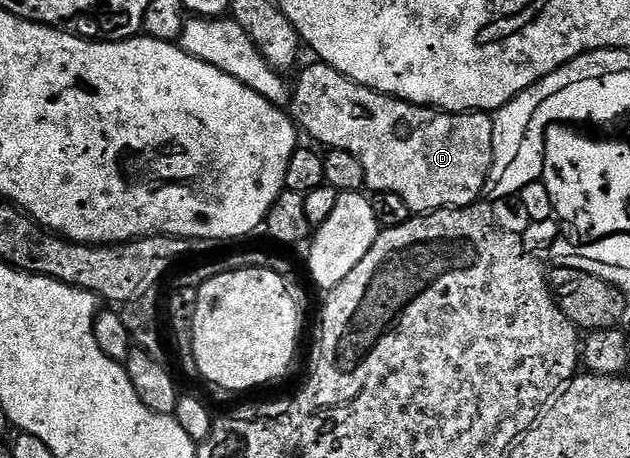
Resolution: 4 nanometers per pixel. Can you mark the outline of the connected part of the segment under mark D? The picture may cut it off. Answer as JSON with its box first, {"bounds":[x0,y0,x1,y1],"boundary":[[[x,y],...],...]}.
{"bounds":[292,64,494,215],"boundary":[[[313,64],[298,77],[298,89],[296,85],[292,93],[293,116],[300,125],[302,120],[301,128],[306,128],[319,146],[356,155],[360,167],[364,167],[367,190],[400,195],[414,215],[434,213],[437,209],[463,209],[487,192],[486,181],[494,162],[494,118],[490,113],[446,113],[443,109],[413,105],[349,81],[331,65]]]}

